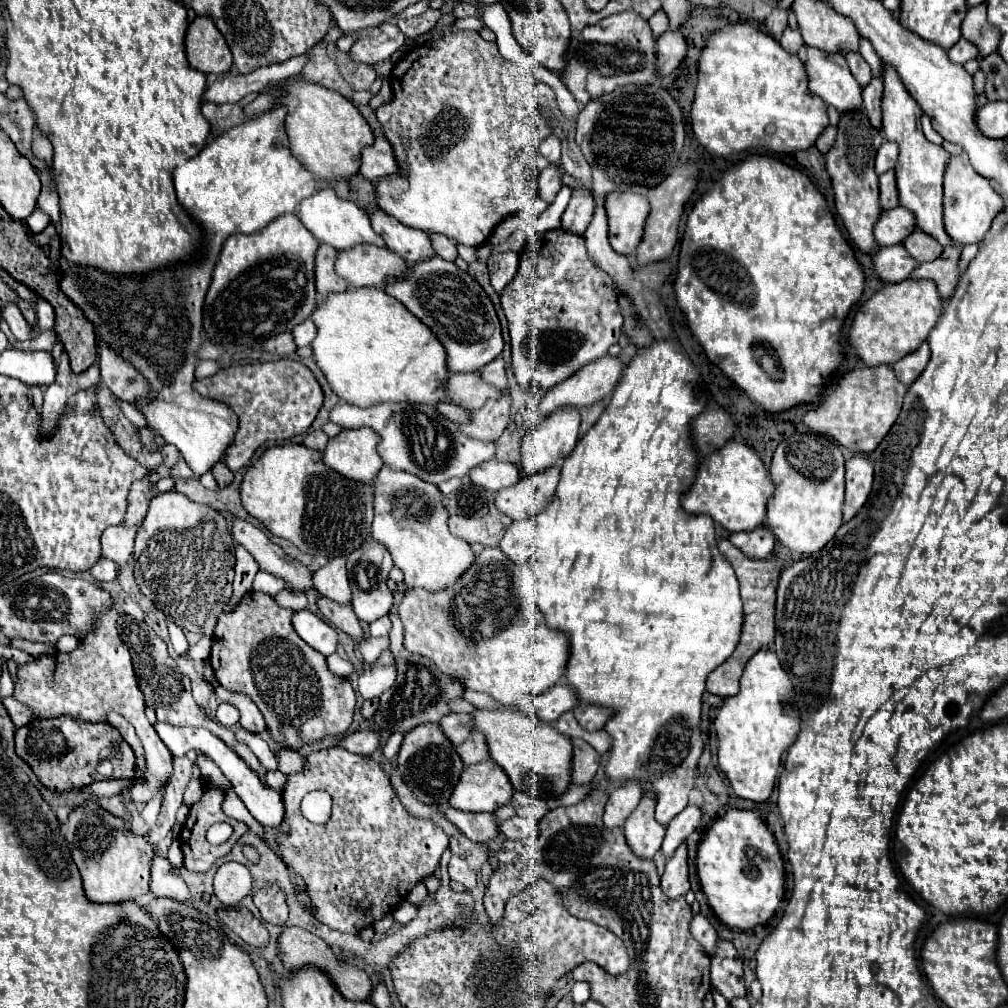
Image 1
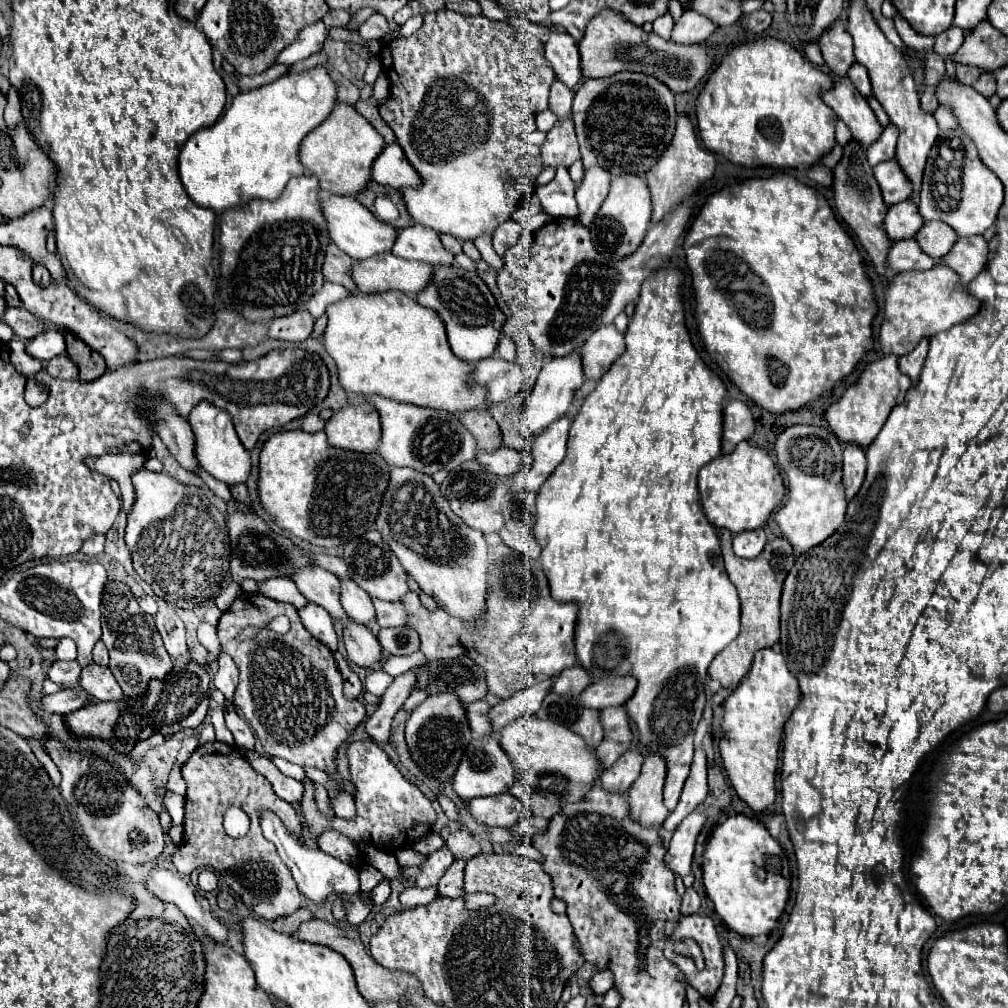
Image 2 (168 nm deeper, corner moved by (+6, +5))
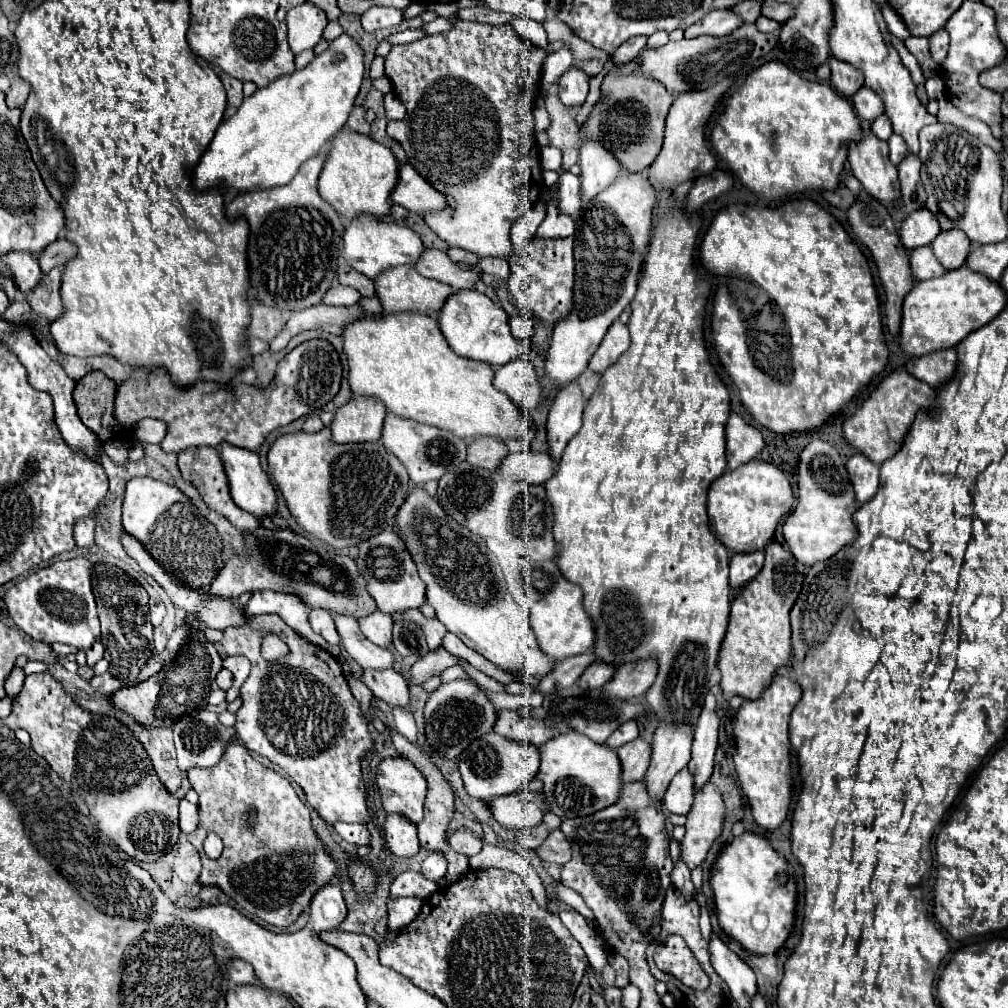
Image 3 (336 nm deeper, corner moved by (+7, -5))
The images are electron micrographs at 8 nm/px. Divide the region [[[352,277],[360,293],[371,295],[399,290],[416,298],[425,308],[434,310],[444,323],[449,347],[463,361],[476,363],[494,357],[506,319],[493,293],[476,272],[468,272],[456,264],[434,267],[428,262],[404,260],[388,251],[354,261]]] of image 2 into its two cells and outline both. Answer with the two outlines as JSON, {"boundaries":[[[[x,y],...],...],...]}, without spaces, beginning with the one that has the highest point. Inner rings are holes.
{"boundaries":[[[[393,251],[375,254],[371,258],[354,261],[352,277],[358,292],[367,295],[382,294],[391,290],[399,290],[410,297],[416,297],[431,282],[434,276],[434,266],[428,262],[404,260],[393,254]]],[[[456,264],[435,266],[431,282],[415,298],[419,304],[439,315],[446,329],[449,347],[455,356],[469,363],[494,357],[502,330],[506,327],[506,324],[503,325],[506,319],[493,293],[476,272],[468,272]]]]}

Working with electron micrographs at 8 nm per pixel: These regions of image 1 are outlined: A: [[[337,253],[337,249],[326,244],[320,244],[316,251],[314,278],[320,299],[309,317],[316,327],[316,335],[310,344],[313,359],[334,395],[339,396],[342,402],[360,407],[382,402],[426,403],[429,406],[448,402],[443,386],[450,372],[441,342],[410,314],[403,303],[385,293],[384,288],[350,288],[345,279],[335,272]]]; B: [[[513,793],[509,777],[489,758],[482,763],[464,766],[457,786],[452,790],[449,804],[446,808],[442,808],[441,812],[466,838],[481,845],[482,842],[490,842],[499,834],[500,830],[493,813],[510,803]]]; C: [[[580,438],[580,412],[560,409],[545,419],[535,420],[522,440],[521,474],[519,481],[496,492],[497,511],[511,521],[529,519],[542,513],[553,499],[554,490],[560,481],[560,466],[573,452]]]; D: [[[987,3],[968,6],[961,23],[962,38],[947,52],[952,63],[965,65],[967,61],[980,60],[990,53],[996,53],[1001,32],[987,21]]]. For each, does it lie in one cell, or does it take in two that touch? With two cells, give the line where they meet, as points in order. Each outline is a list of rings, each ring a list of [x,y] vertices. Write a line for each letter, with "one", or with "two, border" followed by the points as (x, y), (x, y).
A: two, border (348, 286), (342, 291), (328, 292), (320, 298)
B: two, border (448, 806), (466, 812), (490, 812), (492, 814)
C: two, border (559, 467), (553, 466), (538, 473), (522, 476)
D: two, border (962, 38), (966, 38), (976, 46), (981, 58)

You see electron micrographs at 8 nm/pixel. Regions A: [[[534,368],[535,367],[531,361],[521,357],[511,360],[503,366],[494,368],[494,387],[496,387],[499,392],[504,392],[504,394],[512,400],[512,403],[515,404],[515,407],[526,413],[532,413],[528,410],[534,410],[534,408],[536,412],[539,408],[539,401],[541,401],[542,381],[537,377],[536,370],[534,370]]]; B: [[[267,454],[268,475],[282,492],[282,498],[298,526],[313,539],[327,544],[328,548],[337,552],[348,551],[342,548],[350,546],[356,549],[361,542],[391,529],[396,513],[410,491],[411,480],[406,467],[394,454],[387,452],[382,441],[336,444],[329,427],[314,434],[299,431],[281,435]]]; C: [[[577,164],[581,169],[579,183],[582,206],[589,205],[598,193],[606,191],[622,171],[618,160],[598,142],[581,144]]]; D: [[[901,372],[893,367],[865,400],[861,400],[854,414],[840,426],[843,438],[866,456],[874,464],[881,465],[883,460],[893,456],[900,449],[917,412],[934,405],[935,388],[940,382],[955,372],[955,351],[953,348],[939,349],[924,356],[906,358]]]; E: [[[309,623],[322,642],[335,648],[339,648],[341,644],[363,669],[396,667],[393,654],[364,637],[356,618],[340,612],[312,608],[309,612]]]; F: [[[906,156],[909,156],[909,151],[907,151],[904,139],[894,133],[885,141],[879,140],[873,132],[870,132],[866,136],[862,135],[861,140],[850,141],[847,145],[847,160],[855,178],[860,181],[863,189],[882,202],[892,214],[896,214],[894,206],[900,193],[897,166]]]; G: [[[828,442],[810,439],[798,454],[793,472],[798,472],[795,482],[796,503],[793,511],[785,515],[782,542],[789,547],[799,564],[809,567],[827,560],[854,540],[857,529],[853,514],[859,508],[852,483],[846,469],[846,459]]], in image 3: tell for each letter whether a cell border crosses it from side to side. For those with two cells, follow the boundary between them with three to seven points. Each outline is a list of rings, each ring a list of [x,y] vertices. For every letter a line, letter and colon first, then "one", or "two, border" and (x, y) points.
A: one
B: one
C: one
D: two, border (903, 366), (912, 375), (921, 381), (925, 381), (934, 389)
E: two, border (329, 611), (334, 627), (341, 643)
F: two, border (887, 141), (889, 161), (896, 167)
G: one

